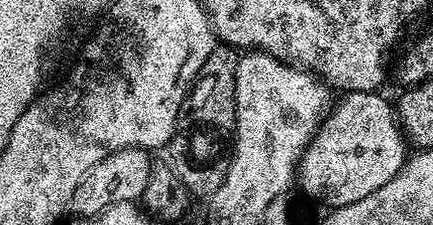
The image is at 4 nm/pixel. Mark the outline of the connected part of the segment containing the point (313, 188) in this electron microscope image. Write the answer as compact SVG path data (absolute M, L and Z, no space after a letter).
M351 90L341 95L342 102L335 101L332 109L323 117L322 125L315 132L313 140L306 145L306 150L301 158L298 159L298 168L296 171L296 186L297 189L302 189L308 197L314 202L319 202L325 208L333 208L343 206L344 204L356 204L356 200L364 200L364 196L368 196L371 192L376 192L376 188L386 184L388 180L392 180L392 176L396 176L396 172L400 172L400 168L408 157L408 143L402 136L402 127L398 125L398 116L395 107L386 98L381 98L381 93L373 90Z

